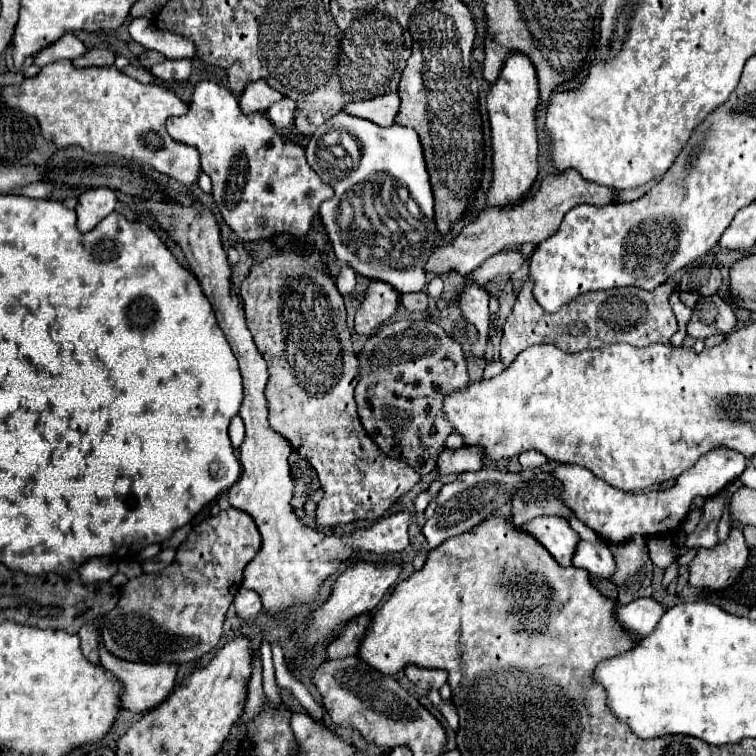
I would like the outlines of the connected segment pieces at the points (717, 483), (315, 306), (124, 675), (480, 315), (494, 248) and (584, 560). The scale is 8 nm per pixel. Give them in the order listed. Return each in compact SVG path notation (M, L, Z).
M717 447L705 453L693 469L685 471L677 477L677 483L665 491L641 491L641 493L627 493L611 487L589 469L579 465L557 465L553 475L563 481L563 503L573 507L579 521L599 533L607 543L623 543L633 535L667 535L667 531L675 531L677 525L685 519L685 509L693 503L695 497L713 497L721 489L725 489L733 479L737 479L747 467L745 455Z
M279 251L263 259L241 283L241 299L247 315L247 329L269 369L265 387L269 425L291 443L293 451L311 463L321 483L323 499L317 503L315 523L319 527L335 527L351 521L381 519L383 513L419 481L419 475L407 463L385 457L361 427L353 399L359 381L357 357L345 323L343 297L337 291L335 277L323 263L321 251Z
M97 631L97 633L99 633L99 659L101 659L101 665L107 671L111 671L117 677L117 681L121 683L121 707L129 709L129 711L135 711L135 713L157 707L169 695L169 691L173 689L173 683L175 683L175 677L177 677L177 667L167 665L167 663L145 665L145 663L131 663L131 661L125 661L125 659L117 659L117 657L113 657L113 653L109 653L105 649L103 639L101 639L101 631Z
M467 285L457 297L459 309L463 311L465 319L473 323L479 331L479 339L473 345L473 355L483 357L487 345L487 331L489 331L489 293L479 285Z
M567 171L563 175L549 175L541 183L541 187L533 195L529 195L521 205L505 209L485 209L473 221L465 223L449 245L433 249L433 255L425 263L425 271L433 275L457 271L463 277L467 277L469 273L479 269L489 257L501 253L511 245L525 245L525 243L539 245L559 229L565 213L581 203L607 205L611 203L611 189L581 179L577 171Z
M581 541L573 555L573 567L587 569L597 579L611 579L615 575L615 559L605 543Z

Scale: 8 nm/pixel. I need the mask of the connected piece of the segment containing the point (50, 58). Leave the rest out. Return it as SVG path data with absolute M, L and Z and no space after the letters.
M69 33L57 39L57 43L51 43L51 47L45 47L37 55L33 55L33 63L37 67L43 67L47 63L55 63L61 59L75 59L81 53L85 53L85 45L73 33Z

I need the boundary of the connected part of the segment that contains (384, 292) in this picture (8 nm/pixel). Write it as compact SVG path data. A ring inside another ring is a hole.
M369 281L369 287L355 315L355 331L359 335L373 335L385 321L397 315L399 305L401 293L389 287L389 283Z

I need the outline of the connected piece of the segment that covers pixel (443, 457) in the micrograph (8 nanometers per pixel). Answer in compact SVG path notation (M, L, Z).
M461 447L457 451L445 449L437 457L437 479L445 475L459 475L463 471L479 471L483 467L481 447Z

